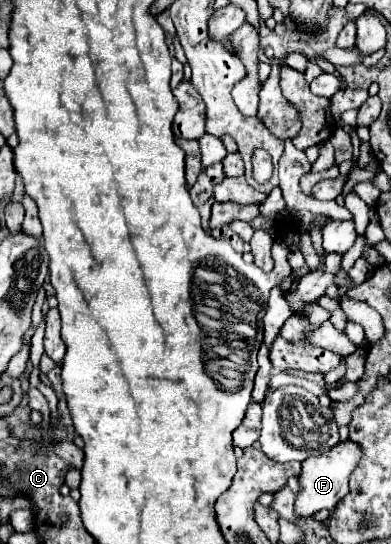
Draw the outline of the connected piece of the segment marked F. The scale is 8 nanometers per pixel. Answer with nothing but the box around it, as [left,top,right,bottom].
[294,440,358,518]

